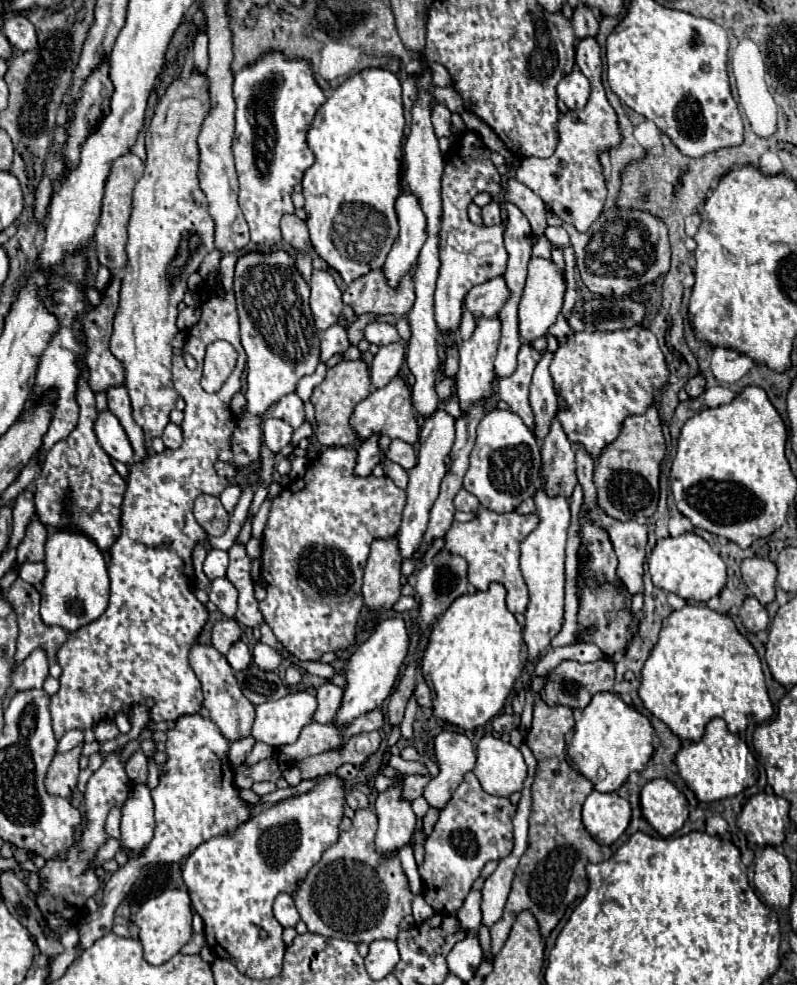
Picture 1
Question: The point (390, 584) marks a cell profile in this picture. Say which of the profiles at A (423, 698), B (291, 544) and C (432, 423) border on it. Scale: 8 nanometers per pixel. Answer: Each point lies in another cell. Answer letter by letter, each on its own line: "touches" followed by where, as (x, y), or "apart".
A: apart
B: touches (365, 564)
C: touches (398, 549)

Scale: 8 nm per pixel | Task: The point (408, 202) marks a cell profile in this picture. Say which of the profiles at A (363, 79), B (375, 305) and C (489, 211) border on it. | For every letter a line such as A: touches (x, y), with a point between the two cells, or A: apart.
A: touches (398, 228)
B: touches (399, 282)
C: apart

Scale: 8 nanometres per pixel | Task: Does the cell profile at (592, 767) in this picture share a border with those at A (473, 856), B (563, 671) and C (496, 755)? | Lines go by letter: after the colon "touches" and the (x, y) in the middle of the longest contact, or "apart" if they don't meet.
A: apart
B: touches (592, 697)
C: apart

